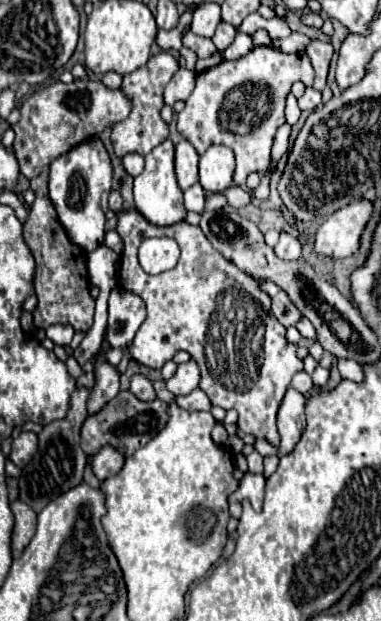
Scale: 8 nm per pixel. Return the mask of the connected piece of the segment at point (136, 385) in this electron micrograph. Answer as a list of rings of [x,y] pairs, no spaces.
[[[140,373],[132,377],[130,391],[132,391],[138,399],[142,399],[142,401],[154,401],[154,399],[156,399],[156,393],[154,393],[152,383],[150,383],[144,375],[140,375]]]

